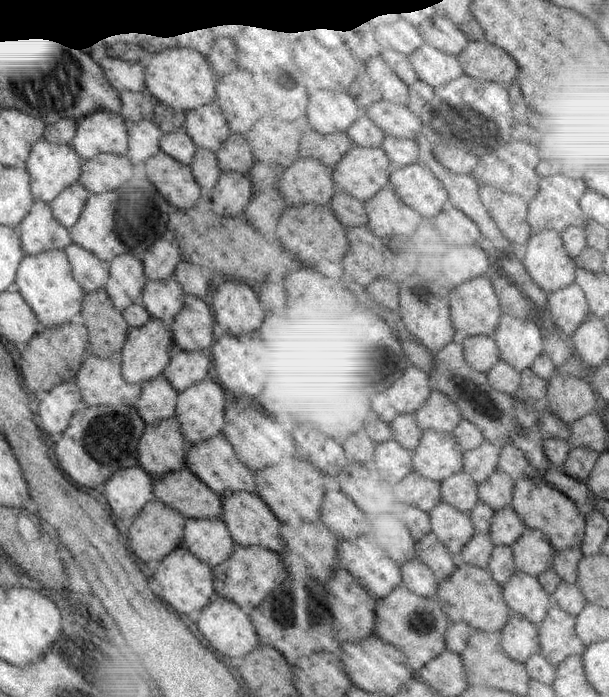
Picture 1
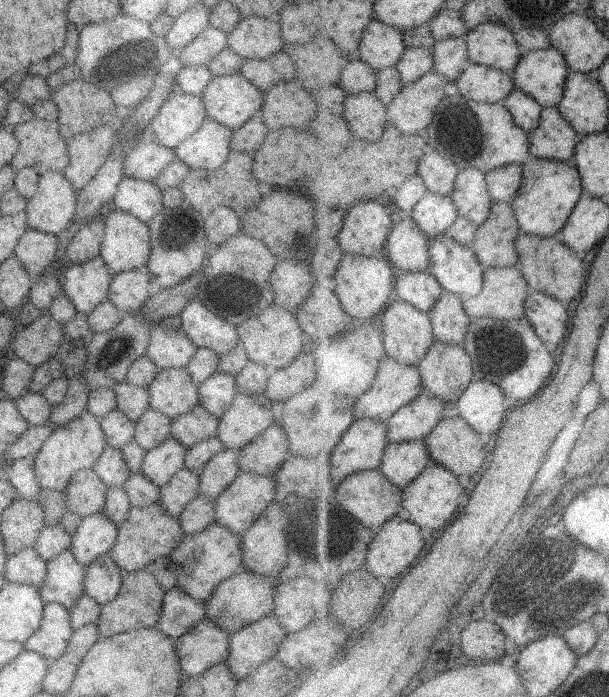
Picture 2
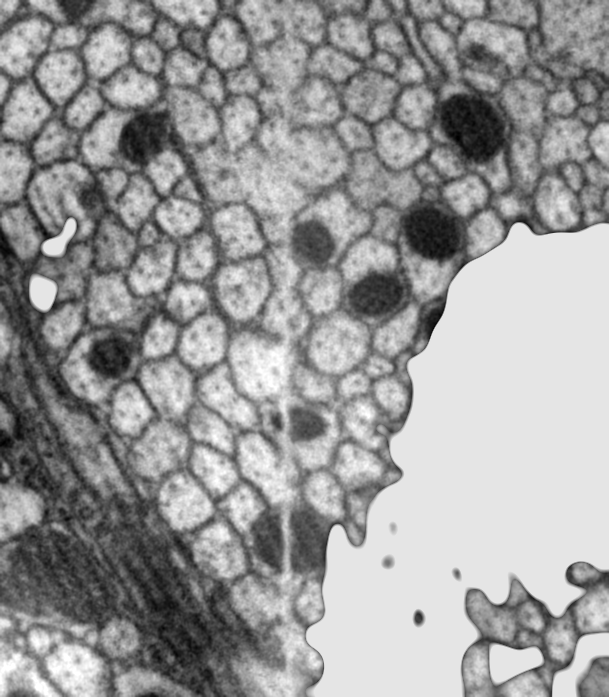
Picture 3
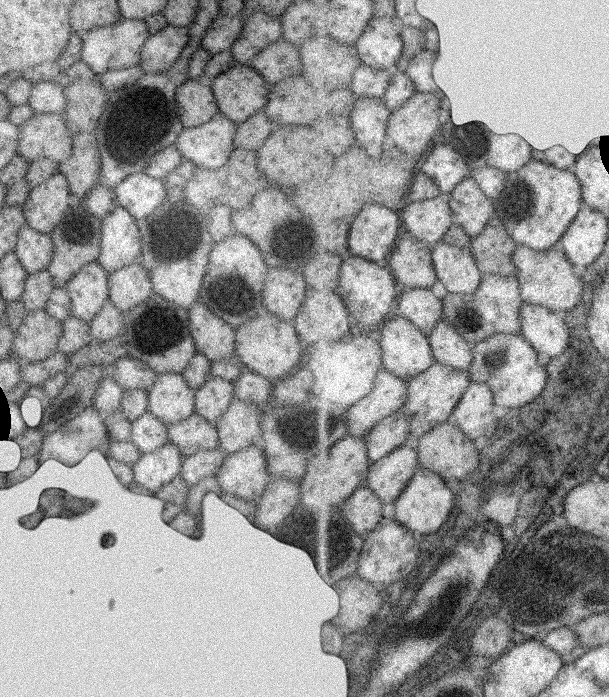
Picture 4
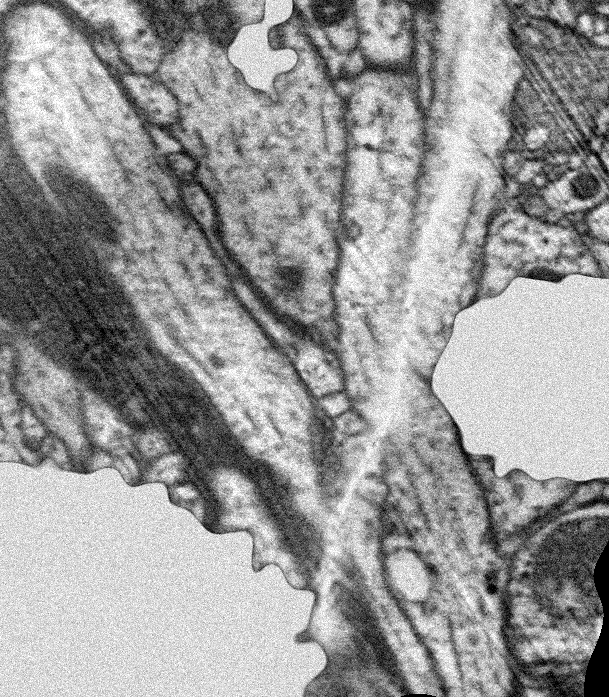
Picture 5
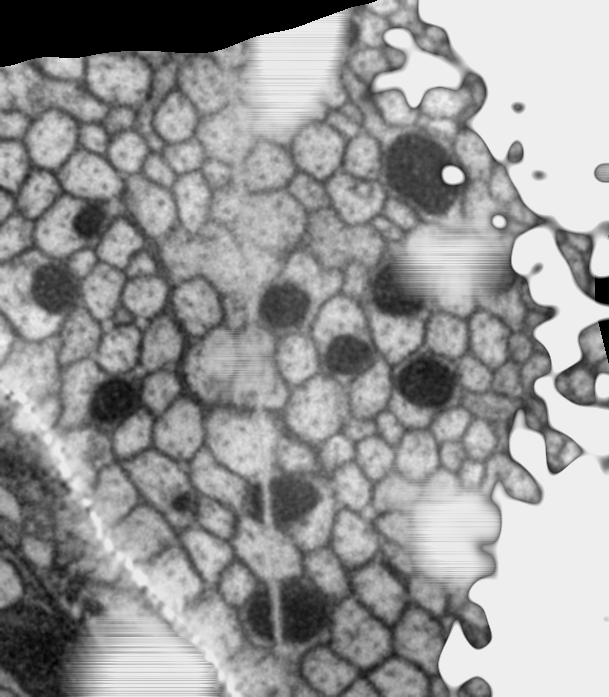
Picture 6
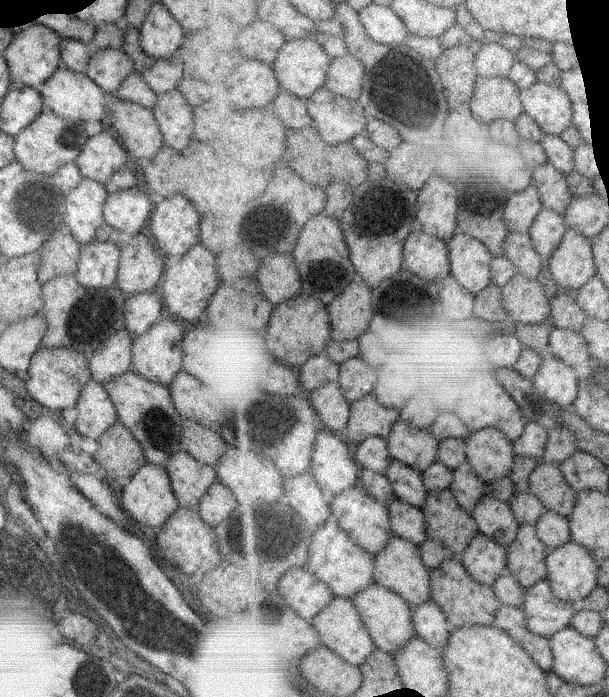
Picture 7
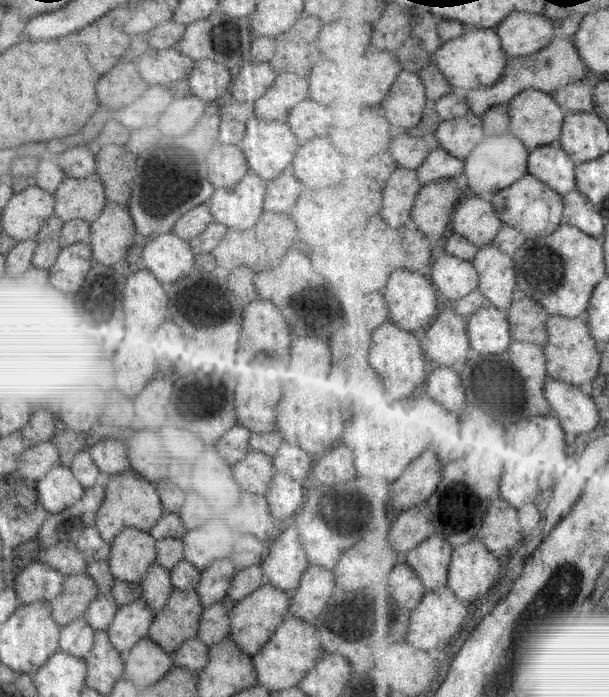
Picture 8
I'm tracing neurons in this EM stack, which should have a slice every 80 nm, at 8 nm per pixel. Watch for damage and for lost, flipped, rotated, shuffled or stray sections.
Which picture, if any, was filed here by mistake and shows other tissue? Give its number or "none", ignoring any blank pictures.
5

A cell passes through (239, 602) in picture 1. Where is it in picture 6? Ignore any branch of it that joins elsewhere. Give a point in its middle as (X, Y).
(236, 584)

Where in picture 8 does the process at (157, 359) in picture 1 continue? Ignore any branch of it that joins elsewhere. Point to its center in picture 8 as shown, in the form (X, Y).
(491, 334)

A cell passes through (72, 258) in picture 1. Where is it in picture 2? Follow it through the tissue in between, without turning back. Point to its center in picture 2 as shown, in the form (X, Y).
(504, 183)

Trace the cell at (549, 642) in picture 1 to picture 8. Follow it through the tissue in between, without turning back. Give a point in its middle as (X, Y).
(104, 666)

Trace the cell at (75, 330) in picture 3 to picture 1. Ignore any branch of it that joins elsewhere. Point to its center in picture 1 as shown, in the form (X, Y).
(57, 406)

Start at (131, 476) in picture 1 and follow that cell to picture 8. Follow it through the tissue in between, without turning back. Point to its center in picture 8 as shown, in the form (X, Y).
(521, 482)

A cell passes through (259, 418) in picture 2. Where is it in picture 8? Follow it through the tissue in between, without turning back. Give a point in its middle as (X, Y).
(285, 496)

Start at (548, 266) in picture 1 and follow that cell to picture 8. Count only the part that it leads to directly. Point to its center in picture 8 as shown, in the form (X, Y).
(73, 263)

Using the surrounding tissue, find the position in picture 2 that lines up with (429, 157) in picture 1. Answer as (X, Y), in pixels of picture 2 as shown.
(160, 91)

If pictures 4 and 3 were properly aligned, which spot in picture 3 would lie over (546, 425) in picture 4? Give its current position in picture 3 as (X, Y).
(62, 425)

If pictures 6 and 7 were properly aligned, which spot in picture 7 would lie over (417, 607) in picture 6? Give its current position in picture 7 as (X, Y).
(390, 528)

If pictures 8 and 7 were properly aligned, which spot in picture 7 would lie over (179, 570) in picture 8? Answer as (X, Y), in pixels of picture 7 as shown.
(446, 471)

